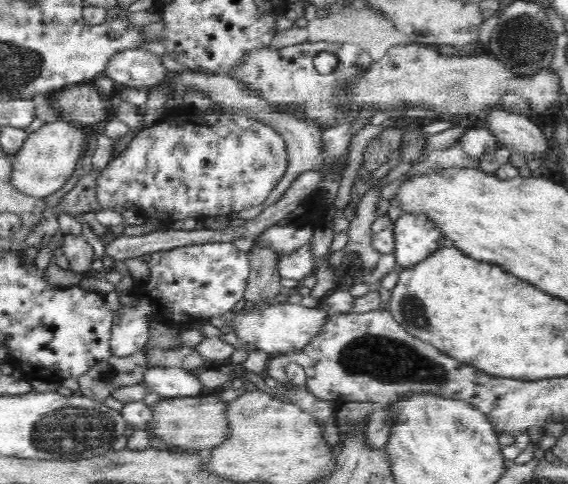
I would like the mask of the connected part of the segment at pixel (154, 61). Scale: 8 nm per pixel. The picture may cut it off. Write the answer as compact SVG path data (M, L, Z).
M138 48L123 51L114 58L105 71L104 82L114 88L152 88L164 82L170 72L156 53Z

